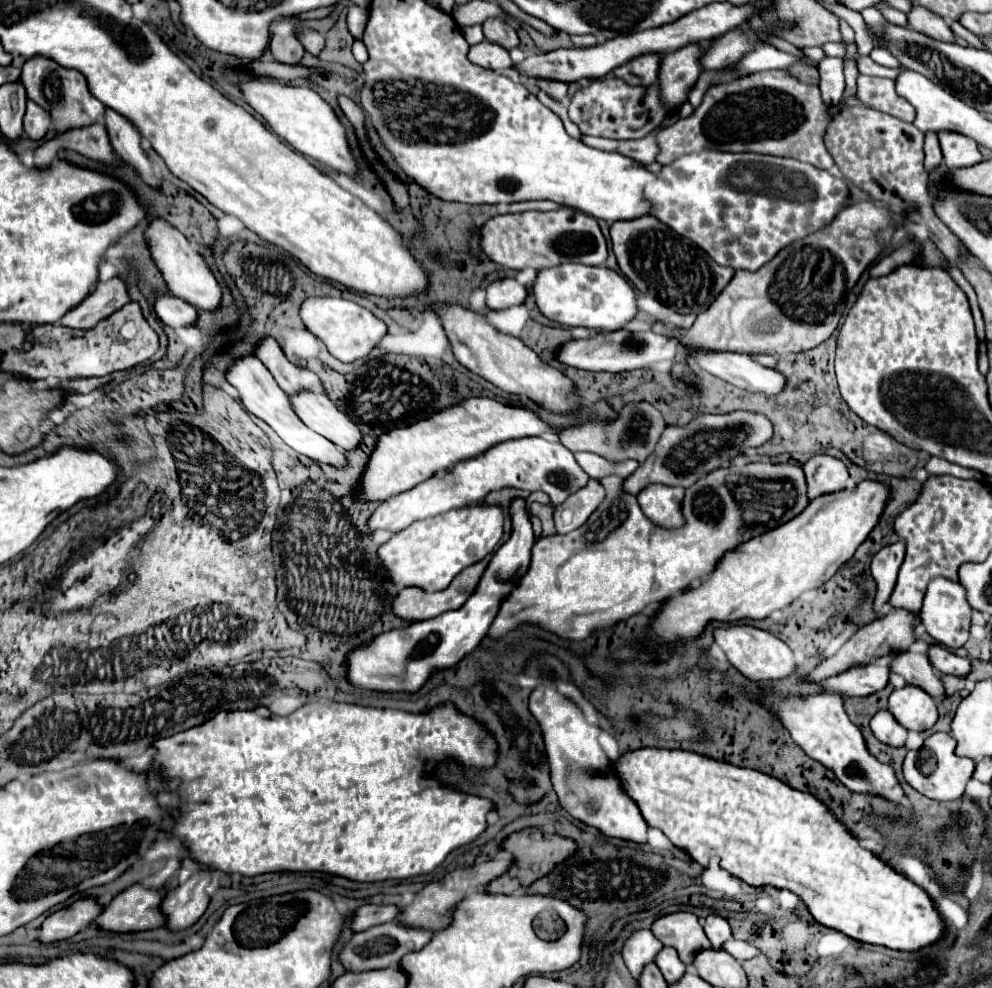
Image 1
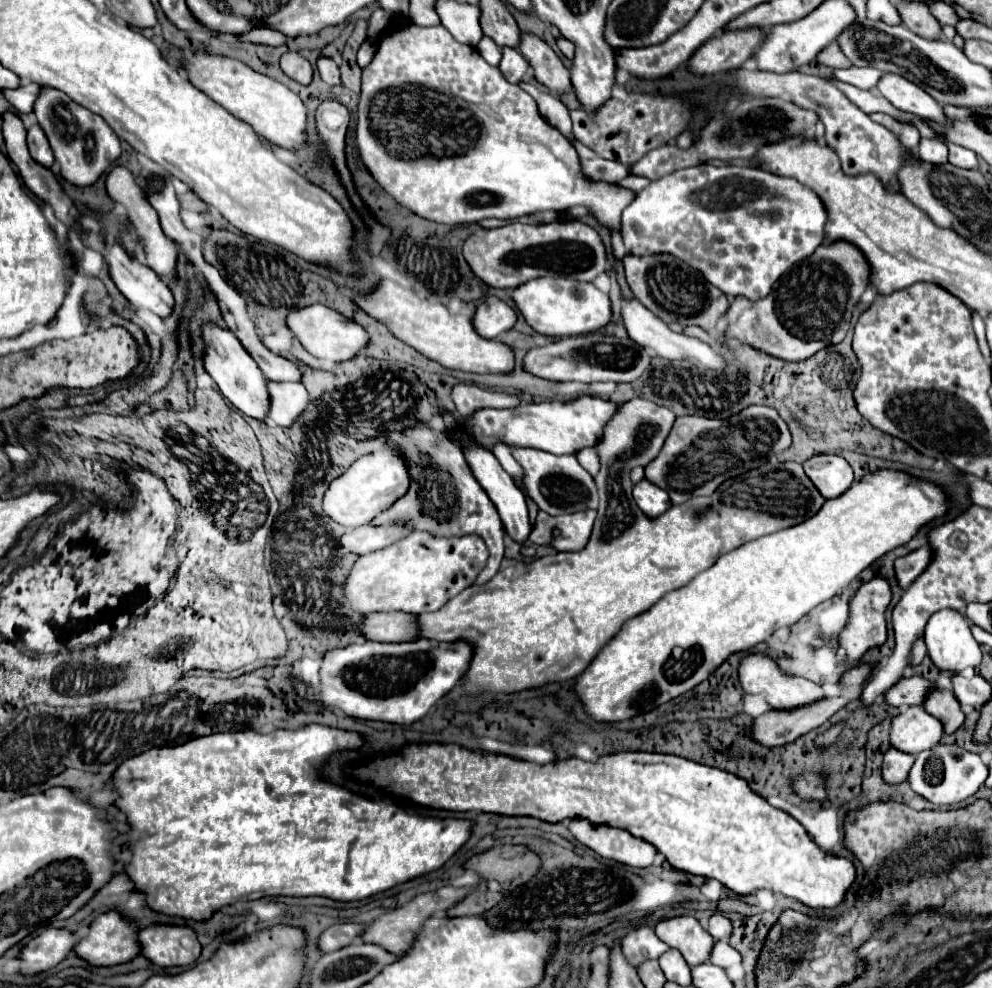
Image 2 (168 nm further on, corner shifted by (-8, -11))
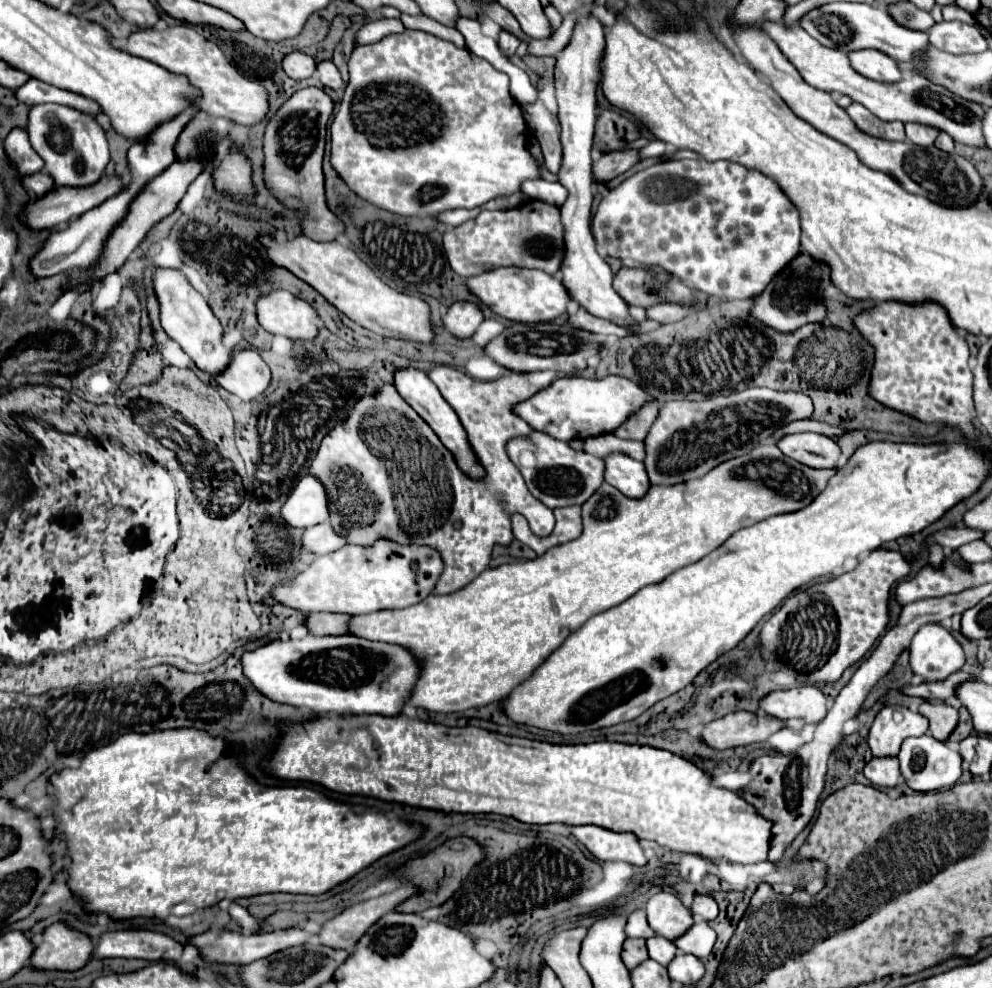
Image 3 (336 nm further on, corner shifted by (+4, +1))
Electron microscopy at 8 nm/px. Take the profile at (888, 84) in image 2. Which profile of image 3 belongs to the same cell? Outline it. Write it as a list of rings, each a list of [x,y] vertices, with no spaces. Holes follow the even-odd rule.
[[[865,50],[865,52],[849,52],[847,56],[853,68],[871,80],[877,80],[883,84],[897,84],[903,80],[903,74],[897,62],[889,60],[889,56],[885,56],[883,52]]]

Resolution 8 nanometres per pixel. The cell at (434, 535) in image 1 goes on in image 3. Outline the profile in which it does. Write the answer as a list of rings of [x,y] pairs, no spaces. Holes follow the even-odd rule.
[[[379,538],[371,546],[349,544],[319,556],[293,582],[277,584],[273,596],[281,604],[303,612],[345,612],[359,616],[423,602],[437,586],[443,568],[441,554],[431,546],[399,544],[389,538]]]

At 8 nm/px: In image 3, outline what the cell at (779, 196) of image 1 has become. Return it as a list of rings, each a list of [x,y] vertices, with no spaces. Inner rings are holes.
[[[667,160],[661,164],[655,164],[651,168],[645,168],[637,174],[633,174],[631,178],[623,180],[617,188],[609,190],[609,194],[601,200],[595,220],[593,220],[593,238],[597,242],[597,246],[605,248],[609,256],[617,256],[623,260],[625,266],[641,266],[641,268],[649,268],[651,264],[659,264],[661,268],[665,268],[667,272],[673,272],[675,276],[681,276],[691,288],[705,292],[709,296],[727,296],[727,298],[753,298],[757,292],[761,292],[761,288],[765,288],[769,284],[769,280],[773,280],[773,276],[785,268],[793,256],[797,256],[799,252],[799,238],[801,238],[801,216],[797,206],[789,200],[789,196],[781,190],[781,186],[761,174],[759,170],[749,170],[743,168],[737,162],[729,162],[729,160],[719,160],[719,162],[707,162],[707,160]]]

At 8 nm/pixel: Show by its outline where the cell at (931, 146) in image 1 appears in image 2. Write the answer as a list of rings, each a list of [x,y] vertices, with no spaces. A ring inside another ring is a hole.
[[[921,138],[919,142],[919,158],[931,164],[945,164],[947,162],[947,148],[945,142],[933,138]]]

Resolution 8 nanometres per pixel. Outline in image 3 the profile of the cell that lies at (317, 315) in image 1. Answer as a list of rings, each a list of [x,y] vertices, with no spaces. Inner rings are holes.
[[[287,290],[261,296],[257,300],[257,316],[259,324],[271,334],[293,340],[315,340],[319,334],[317,310]]]

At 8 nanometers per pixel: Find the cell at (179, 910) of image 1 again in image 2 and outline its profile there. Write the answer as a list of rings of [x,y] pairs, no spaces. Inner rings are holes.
[[[153,924],[141,930],[137,940],[141,948],[139,954],[161,968],[189,966],[201,954],[201,944],[187,926]]]

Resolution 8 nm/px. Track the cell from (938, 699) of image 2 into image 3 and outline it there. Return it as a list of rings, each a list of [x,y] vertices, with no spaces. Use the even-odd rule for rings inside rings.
[[[925,700],[919,706],[919,712],[929,720],[929,734],[941,742],[947,740],[951,730],[957,726],[957,710],[945,702],[929,702]]]

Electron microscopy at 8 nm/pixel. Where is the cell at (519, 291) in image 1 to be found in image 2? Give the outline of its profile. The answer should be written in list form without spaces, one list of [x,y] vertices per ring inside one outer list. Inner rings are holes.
[[[487,298],[475,310],[473,328],[477,328],[479,336],[493,340],[499,334],[511,330],[515,320],[517,320],[517,312],[511,306],[507,306],[499,298]]]

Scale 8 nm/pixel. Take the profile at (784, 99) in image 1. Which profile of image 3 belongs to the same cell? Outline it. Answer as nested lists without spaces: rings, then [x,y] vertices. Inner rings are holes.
[[[633,148],[619,150],[619,152],[607,152],[593,164],[593,174],[595,174],[595,178],[607,182],[607,180],[631,170],[637,162],[641,162],[639,150],[633,150]]]

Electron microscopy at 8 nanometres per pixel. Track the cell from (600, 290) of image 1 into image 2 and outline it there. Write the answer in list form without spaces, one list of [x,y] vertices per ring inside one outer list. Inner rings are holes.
[[[537,278],[517,286],[511,292],[515,310],[521,312],[525,322],[539,334],[545,336],[579,336],[599,332],[611,322],[609,296],[597,290],[589,282],[575,282],[567,278]]]

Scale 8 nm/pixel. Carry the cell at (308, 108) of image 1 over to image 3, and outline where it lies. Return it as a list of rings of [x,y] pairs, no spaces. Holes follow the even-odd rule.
[[[179,24],[162,31],[135,32],[129,36],[123,50],[133,56],[151,60],[167,70],[173,70],[175,74],[185,74],[189,82],[195,84],[203,92],[203,96],[197,102],[199,108],[203,108],[203,112],[207,112],[213,118],[229,118],[245,126],[253,126],[267,120],[267,114],[269,114],[267,88],[261,82],[243,76],[233,61],[231,64],[231,59],[223,53],[215,41],[203,38],[189,25]]]

